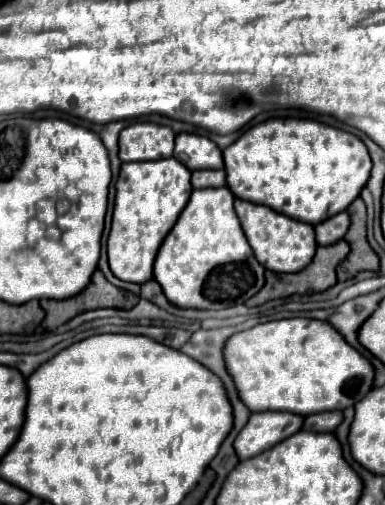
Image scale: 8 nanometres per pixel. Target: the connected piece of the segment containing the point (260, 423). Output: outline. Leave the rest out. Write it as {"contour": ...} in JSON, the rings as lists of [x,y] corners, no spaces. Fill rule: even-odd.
{"contour":[[[257,412],[251,414],[243,430],[237,434],[233,448],[239,460],[261,454],[263,450],[273,448],[277,442],[299,432],[303,418],[291,412]]]}

